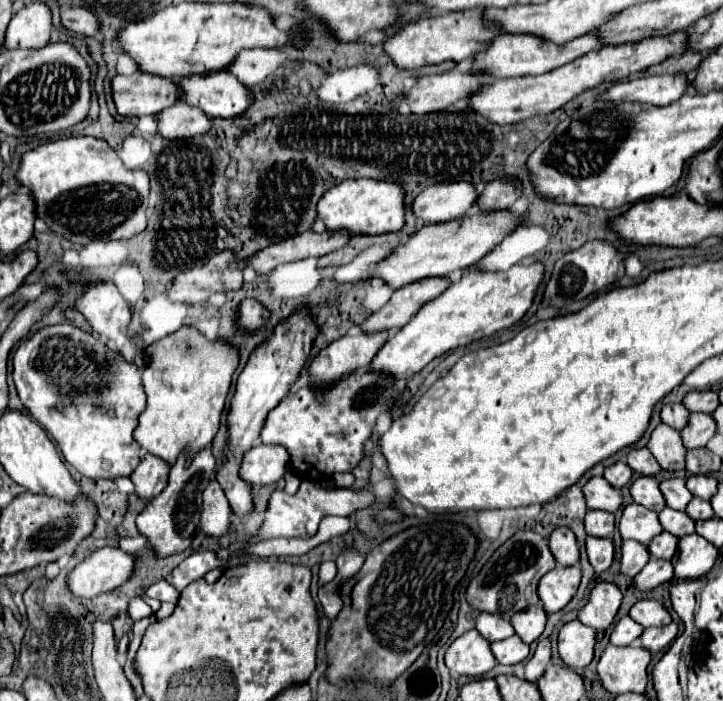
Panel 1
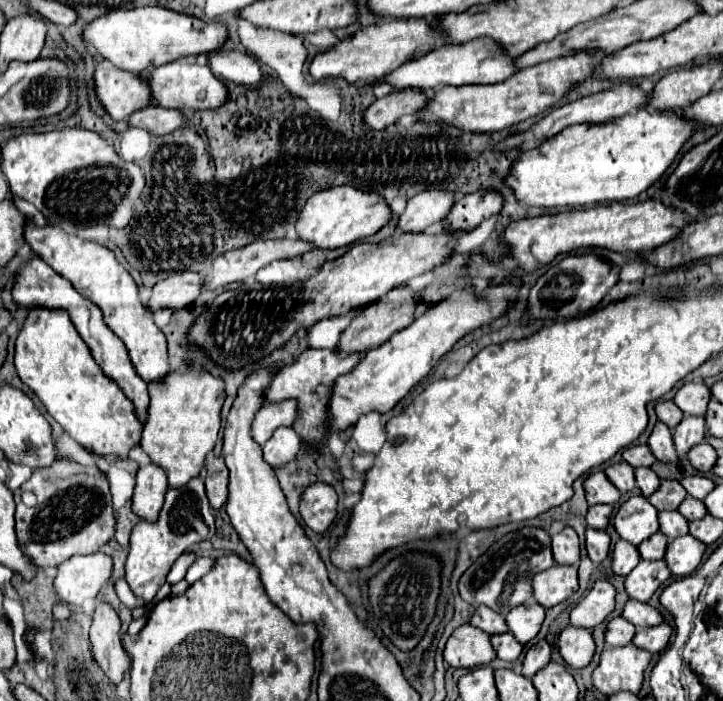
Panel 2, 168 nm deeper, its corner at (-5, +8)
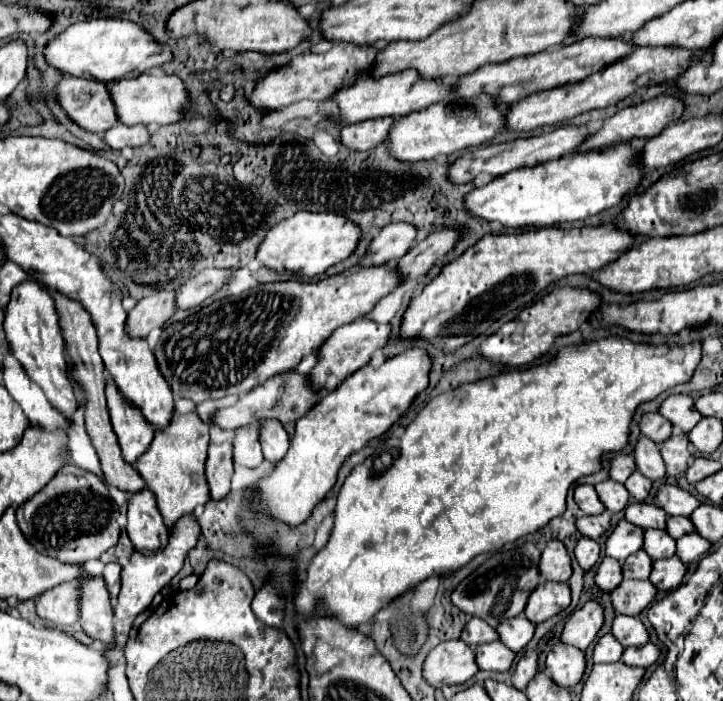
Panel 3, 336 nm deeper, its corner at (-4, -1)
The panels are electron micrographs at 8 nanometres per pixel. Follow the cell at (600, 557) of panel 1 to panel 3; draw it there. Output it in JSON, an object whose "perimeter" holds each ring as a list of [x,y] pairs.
{"perimeter":[[[581,538],[575,546],[575,558],[583,570],[589,570],[599,560],[599,544],[591,538]]]}

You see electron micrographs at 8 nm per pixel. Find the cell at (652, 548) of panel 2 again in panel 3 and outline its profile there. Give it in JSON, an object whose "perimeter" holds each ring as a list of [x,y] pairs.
{"perimeter":[[[639,550],[635,554],[631,554],[625,562],[623,562],[623,578],[635,578],[635,580],[645,580],[651,574],[651,558]]]}

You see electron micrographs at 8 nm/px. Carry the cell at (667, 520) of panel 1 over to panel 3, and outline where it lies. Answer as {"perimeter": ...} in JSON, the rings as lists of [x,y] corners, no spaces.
{"perimeter":[[[645,530],[643,550],[651,556],[651,560],[671,558],[675,554],[675,540],[671,540],[665,530]]]}

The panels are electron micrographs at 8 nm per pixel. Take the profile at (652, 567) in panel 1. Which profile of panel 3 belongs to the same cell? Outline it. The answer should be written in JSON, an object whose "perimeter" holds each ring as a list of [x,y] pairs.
{"perimeter":[[[623,580],[613,592],[611,602],[617,614],[639,616],[657,596],[655,586],[649,580]]]}

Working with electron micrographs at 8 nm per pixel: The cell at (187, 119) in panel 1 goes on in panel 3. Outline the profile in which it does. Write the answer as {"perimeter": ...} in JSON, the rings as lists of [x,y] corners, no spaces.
{"perimeter":[[[117,124],[111,130],[107,130],[103,134],[103,142],[111,148],[111,150],[121,150],[125,146],[143,146],[145,142],[149,142],[149,130],[145,126],[125,126],[125,124]]]}

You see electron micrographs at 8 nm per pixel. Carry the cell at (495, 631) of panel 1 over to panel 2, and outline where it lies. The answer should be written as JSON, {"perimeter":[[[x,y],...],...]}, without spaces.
{"perimeter":[[[480,605],[476,609],[476,613],[470,619],[470,625],[486,631],[488,635],[496,635],[496,633],[506,633],[508,631],[508,625],[506,625],[504,617],[500,613],[496,613],[496,611],[492,611],[490,607],[484,607],[484,605]]]}

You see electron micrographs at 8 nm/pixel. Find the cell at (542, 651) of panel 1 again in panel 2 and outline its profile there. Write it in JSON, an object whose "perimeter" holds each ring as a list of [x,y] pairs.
{"perimeter":[[[540,639],[536,645],[532,645],[524,657],[524,677],[534,677],[542,667],[546,667],[550,661],[550,645],[546,639]]]}

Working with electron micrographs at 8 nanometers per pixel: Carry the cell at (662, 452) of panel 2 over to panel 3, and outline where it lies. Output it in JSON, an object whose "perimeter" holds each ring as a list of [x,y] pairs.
{"perimeter":[[[639,436],[635,450],[633,450],[633,458],[635,458],[635,466],[637,470],[651,478],[651,480],[659,480],[665,476],[663,472],[663,458],[659,456],[659,446],[653,440],[647,440],[645,436]]]}

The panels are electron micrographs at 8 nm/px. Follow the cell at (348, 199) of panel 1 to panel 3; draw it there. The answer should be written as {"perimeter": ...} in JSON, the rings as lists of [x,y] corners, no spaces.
{"perimeter":[[[297,212],[295,216],[281,220],[267,232],[267,236],[257,248],[257,260],[275,272],[289,270],[295,272],[299,278],[315,278],[327,268],[351,256],[357,248],[359,236],[361,230],[345,216],[331,212]]]}

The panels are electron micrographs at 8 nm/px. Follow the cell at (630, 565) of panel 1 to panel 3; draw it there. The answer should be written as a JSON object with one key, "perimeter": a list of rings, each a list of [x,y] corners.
{"perimeter":[[[603,558],[603,562],[599,564],[597,572],[595,572],[595,584],[599,590],[603,592],[611,592],[615,590],[623,580],[623,574],[621,574],[621,564],[617,560],[611,560],[611,558]]]}

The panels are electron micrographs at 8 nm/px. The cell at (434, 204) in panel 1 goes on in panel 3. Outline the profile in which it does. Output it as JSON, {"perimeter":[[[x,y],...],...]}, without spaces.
{"perimeter":[[[403,222],[389,224],[377,234],[377,238],[373,238],[373,242],[367,248],[365,258],[359,264],[369,262],[377,266],[377,264],[387,264],[387,262],[397,262],[407,254],[415,236],[417,236],[417,230],[411,224],[403,224]]]}

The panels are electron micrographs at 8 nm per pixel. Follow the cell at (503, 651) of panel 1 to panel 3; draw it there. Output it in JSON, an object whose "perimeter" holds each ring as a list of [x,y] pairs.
{"perimeter":[[[501,640],[481,644],[475,648],[475,662],[479,670],[493,670],[493,672],[505,672],[511,668],[515,658],[515,652],[511,652]]]}

